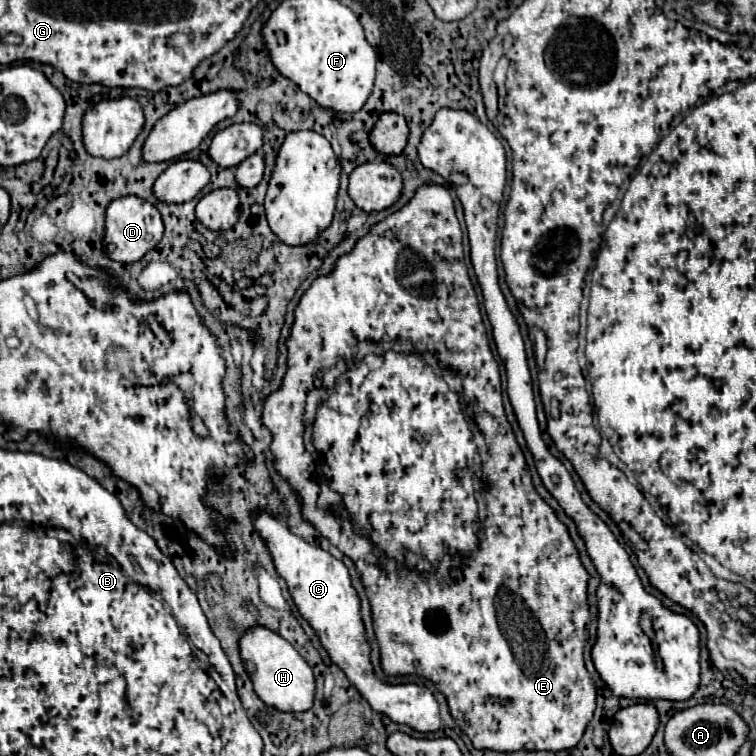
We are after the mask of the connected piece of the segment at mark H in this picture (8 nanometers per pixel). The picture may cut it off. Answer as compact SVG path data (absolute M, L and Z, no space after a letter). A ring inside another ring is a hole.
M252 626L240 636L240 658L244 668L254 684L254 692L260 696L262 702L274 706L282 712L304 712L312 708L314 702L314 674L306 660L296 652L296 648L286 642L278 632Z

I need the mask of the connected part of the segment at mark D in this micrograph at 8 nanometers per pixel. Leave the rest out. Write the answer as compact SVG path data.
M122 196L108 204L106 208L106 222L104 222L104 250L106 254L120 262L120 264L132 264L138 262L148 250L152 250L164 232L164 224L160 218L160 212L146 200L140 200L138 196Z

